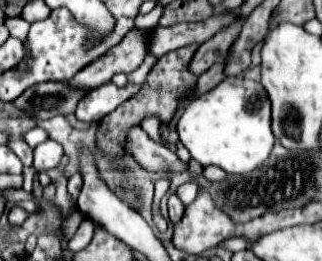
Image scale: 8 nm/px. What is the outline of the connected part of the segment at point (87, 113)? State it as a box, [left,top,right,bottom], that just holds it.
[75,82,143,122]

